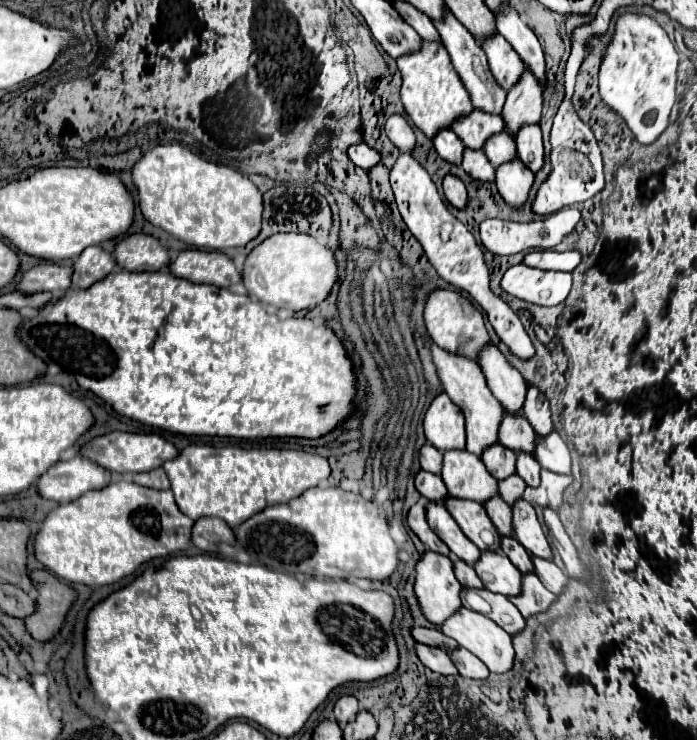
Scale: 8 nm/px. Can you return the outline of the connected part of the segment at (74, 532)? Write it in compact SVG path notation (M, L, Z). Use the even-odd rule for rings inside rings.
M120 480L52 510L34 540L36 560L72 584L114 584L154 558L188 550L192 524L194 520L178 510L170 490L150 490Z

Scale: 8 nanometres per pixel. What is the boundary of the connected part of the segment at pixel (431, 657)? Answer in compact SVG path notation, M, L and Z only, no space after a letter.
M416 644L416 652L418 652L418 658L422 660L422 664L426 668L430 668L438 674L444 674L444 676L456 676L458 674L458 668L454 666L454 662L446 650Z

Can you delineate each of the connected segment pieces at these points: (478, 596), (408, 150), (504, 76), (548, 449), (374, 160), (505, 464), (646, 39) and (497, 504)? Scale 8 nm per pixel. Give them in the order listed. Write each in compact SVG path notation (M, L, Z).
M470 590L462 592L464 606L472 606L472 610L486 614L508 634L520 634L526 628L526 618L518 612L518 608L502 594L494 594L490 590Z
M392 114L388 118L388 122L386 122L386 134L398 146L398 150L402 154L412 154L414 152L414 146L416 146L414 130L410 128L410 124L400 114Z
M498 34L488 40L482 40L480 44L488 56L488 64L490 64L490 70L494 74L496 82L508 92L514 84L518 84L518 80L524 72L524 64L520 60L520 56L514 52L510 42Z
M552 432L546 438L536 440L536 460L542 468L556 474L572 474L572 458L566 442L558 432Z
M356 144L356 146L350 146L350 150L348 150L348 156L350 156L350 160L356 164L356 166L360 166L360 168L364 168L364 170L370 170L370 168L374 168L382 158L380 158L380 154L374 150L374 148L370 148L368 144Z
M502 444L490 446L482 454L482 462L486 464L488 472L498 480L504 480L504 478L516 474L516 454L508 448L504 448Z
M622 14L600 66L600 98L626 122L644 146L656 142L670 124L668 118L676 100L676 74L678 52L662 26L644 14Z
M496 496L494 500L488 500L484 504L490 520L494 522L494 526L498 528L498 532L502 536L514 536L514 528L512 528L512 508L500 498Z

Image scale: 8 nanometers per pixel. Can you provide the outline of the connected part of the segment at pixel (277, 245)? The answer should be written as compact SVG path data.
M274 234L248 254L242 280L248 294L262 304L304 310L318 306L330 296L332 286L338 280L338 262L334 258L334 250L320 244L312 236Z

